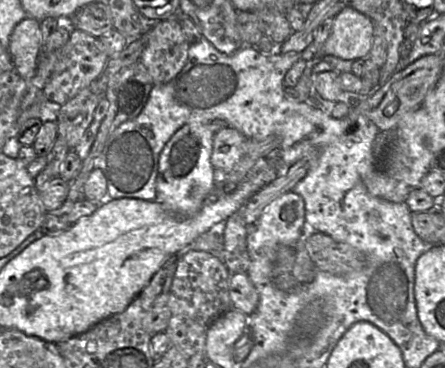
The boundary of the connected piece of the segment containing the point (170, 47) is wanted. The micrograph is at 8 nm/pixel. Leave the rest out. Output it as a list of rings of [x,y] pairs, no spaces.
[[[169,18],[152,26],[139,62],[145,66],[154,85],[165,84],[186,64],[189,47],[179,18]]]

